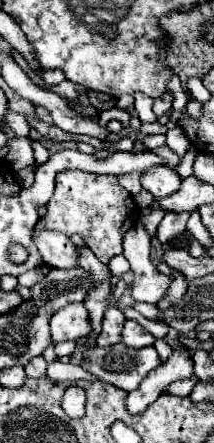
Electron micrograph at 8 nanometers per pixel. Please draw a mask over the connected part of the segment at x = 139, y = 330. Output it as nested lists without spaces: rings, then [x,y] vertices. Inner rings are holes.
[[[125,321],[125,329],[123,329],[123,343],[135,349],[153,345],[155,337],[151,333],[147,333],[137,321]]]

